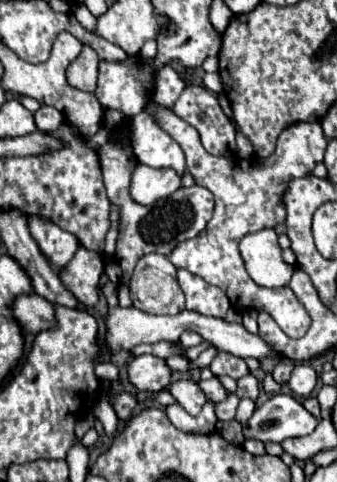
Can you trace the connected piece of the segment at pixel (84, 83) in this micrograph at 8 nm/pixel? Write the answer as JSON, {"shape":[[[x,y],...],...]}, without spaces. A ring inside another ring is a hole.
{"shape":[[[83,45],[81,53],[67,69],[67,81],[75,89],[81,91],[95,91],[97,83],[99,56],[88,45]]]}

